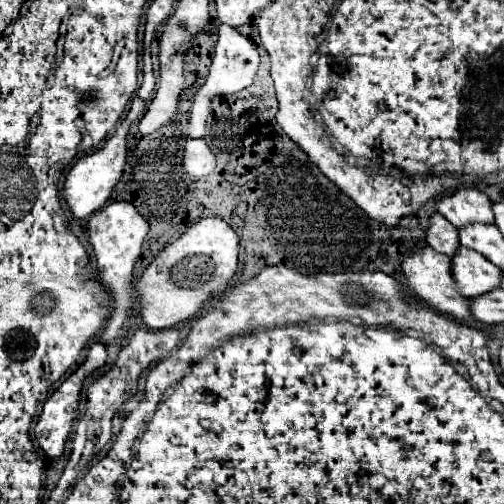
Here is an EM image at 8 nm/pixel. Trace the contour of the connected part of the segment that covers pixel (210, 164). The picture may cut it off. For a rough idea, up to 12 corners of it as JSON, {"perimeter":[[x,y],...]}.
{"perimeter":[[187,139],[183,167],[191,177],[215,169],[205,139]]}

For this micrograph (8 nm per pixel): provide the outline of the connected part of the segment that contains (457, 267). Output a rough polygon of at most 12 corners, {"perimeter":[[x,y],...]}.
{"perimeter":[[461,247],[453,257],[459,293],[471,299],[499,289],[503,271]]}

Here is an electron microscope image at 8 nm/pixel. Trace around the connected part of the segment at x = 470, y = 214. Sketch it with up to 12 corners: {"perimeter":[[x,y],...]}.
{"perimeter":[[459,189],[437,201],[455,227],[495,223],[491,199],[477,189]]}

